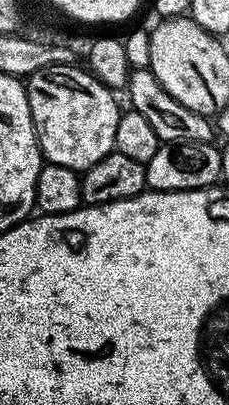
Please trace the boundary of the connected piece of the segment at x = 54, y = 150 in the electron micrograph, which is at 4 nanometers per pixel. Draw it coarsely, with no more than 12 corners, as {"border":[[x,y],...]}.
{"border":[[93,73],[25,78],[38,148],[85,171],[115,152],[118,101]]}

